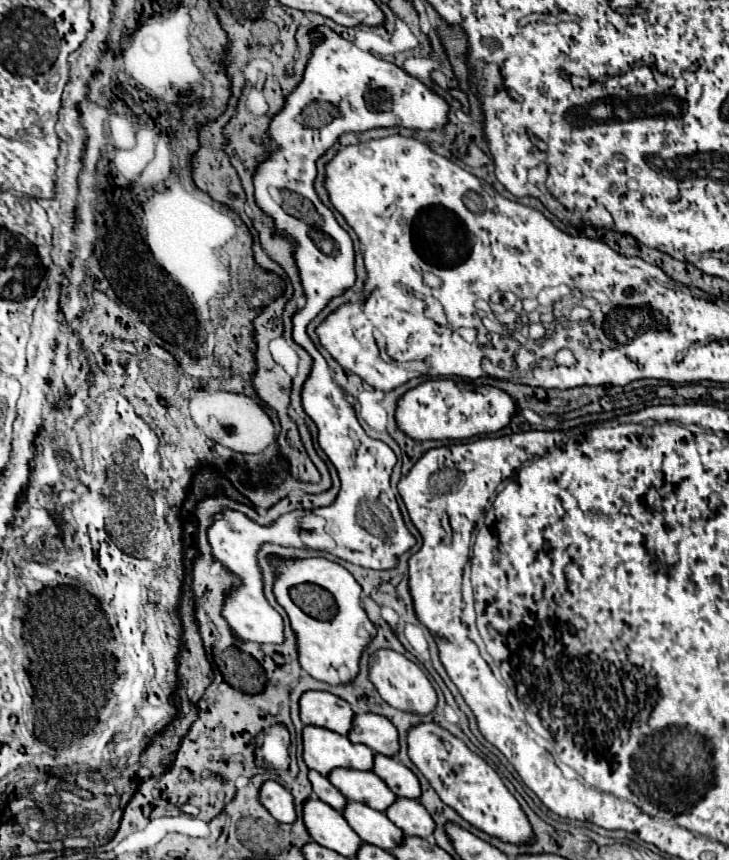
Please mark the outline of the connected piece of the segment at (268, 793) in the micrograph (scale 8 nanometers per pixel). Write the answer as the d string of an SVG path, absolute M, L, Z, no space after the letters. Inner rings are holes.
M265 781L259 789L259 801L261 805L277 819L283 823L295 821L295 807L293 807L293 797L291 793L281 787L277 781Z

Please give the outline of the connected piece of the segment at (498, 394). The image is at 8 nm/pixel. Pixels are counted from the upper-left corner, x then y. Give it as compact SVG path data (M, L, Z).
M433 379L409 389L399 401L395 409L397 427L415 441L425 439L469 439L481 433L495 433L503 429L511 415L515 413L515 401L497 387L475 387L475 389L459 389L451 379Z

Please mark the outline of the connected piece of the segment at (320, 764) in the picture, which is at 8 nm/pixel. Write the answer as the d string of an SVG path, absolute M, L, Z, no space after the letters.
M303 727L303 761L309 769L319 771L321 775L329 775L333 767L351 767L361 771L371 771L373 751L363 743L349 743L347 737L315 727Z

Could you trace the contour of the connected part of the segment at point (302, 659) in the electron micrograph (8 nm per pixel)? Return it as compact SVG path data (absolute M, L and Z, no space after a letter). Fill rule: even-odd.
M269 555L269 563L275 573L273 593L277 603L285 609L291 621L291 629L297 637L297 653L299 653L299 665L315 679L325 681L329 685L343 685L351 683L359 671L359 657L363 647L371 641L375 635L373 623L367 619L365 609L361 605L361 587L353 579L353 575L341 567L339 563L321 559L321 557L309 557L309 559L283 559ZM295 581L315 581L315 585L323 585L323 589L331 591L335 597L337 613L331 621L315 621L313 617L307 617L301 609L295 609L291 605L291 599L287 597L287 585L295 585Z

